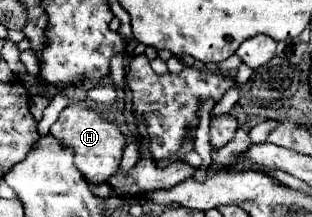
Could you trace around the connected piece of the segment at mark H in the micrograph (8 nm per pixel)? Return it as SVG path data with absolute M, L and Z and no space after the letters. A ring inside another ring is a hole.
M72 104L60 112L60 118L50 128L50 134L56 136L56 140L62 142L62 146L70 148L74 152L74 164L82 172L84 180L90 184L90 188L108 184L108 180L118 172L120 160L122 160L122 148L124 148L124 136L122 132L108 122L98 112L86 108L86 104Z

